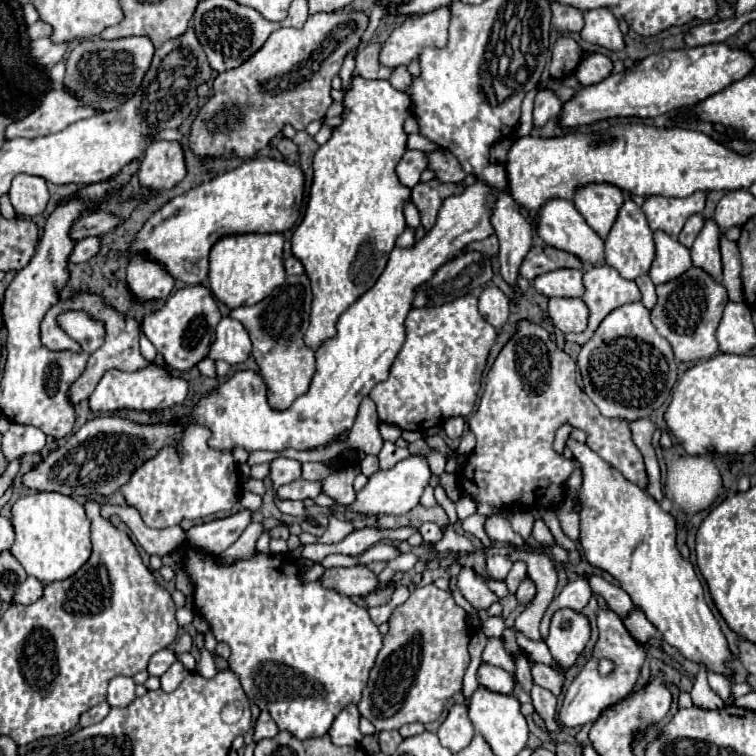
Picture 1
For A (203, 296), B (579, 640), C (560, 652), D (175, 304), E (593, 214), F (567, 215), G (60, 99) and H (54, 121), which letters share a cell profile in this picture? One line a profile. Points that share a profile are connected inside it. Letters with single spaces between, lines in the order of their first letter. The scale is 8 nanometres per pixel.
A D
B C
E
F
G H

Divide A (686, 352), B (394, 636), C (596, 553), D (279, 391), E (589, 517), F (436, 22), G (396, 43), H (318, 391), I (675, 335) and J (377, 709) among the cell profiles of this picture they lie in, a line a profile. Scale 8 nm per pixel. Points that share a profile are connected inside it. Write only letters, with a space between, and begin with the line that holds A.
A I
B J
C E
D
F G
H

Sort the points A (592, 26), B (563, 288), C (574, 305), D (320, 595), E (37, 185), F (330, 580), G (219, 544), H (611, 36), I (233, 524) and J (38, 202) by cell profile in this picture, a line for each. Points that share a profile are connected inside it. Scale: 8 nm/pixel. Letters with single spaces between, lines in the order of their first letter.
A H
B
C
D
E J
F
G I

